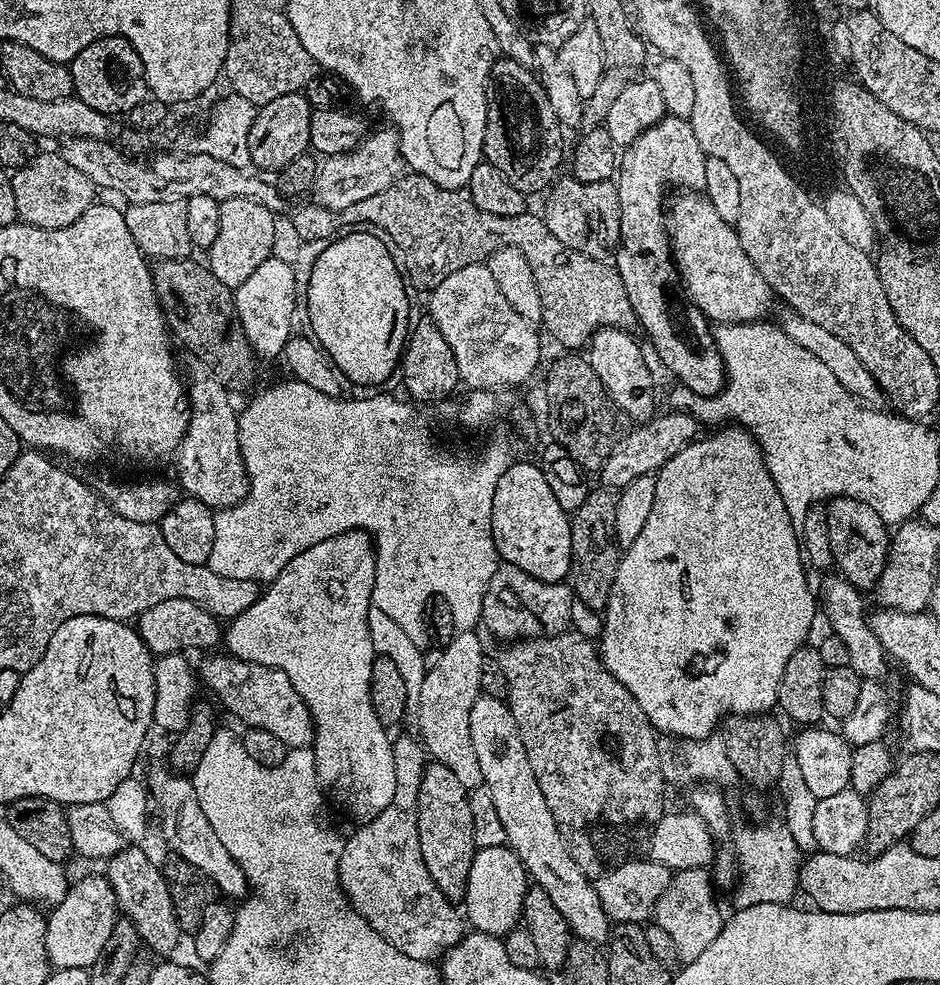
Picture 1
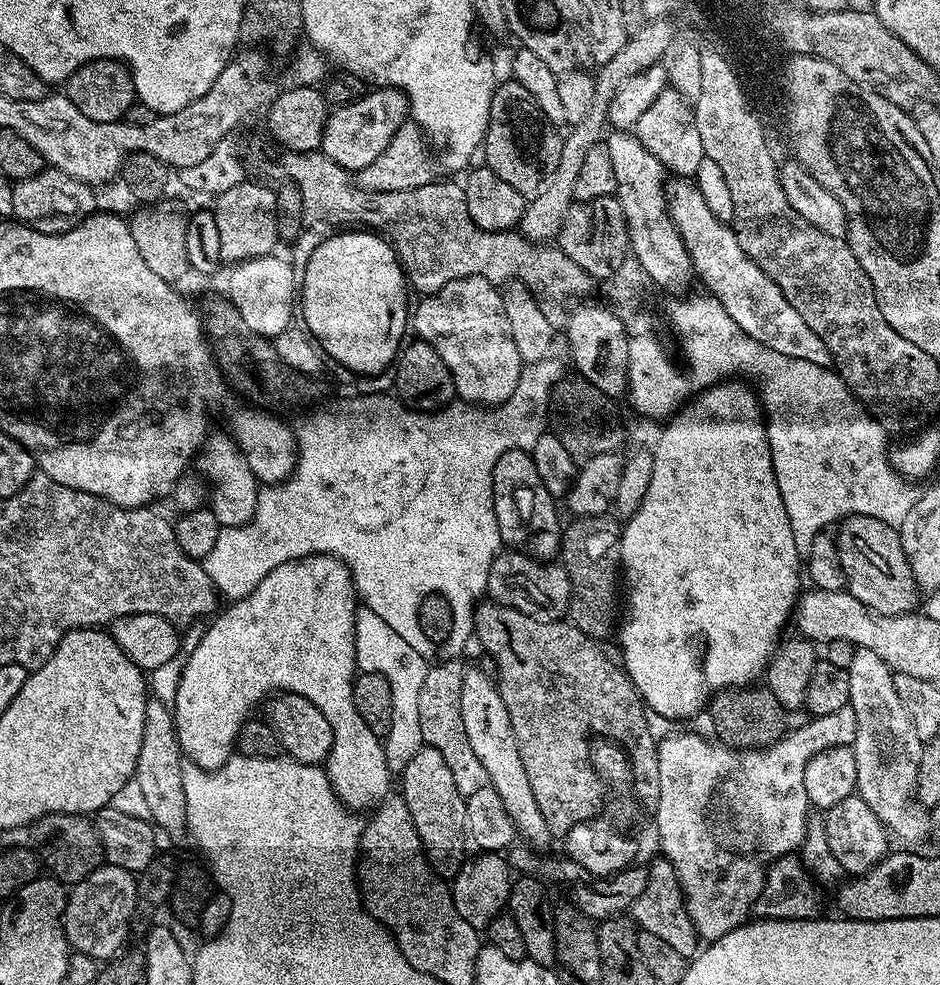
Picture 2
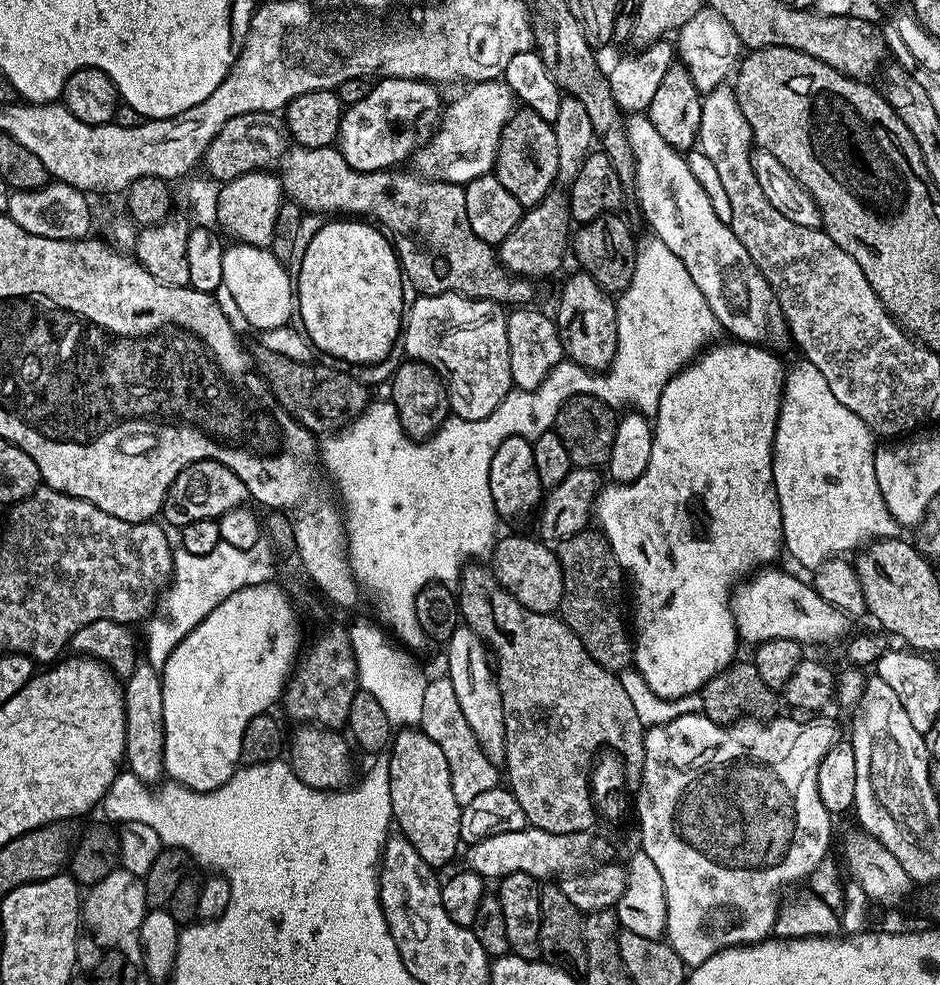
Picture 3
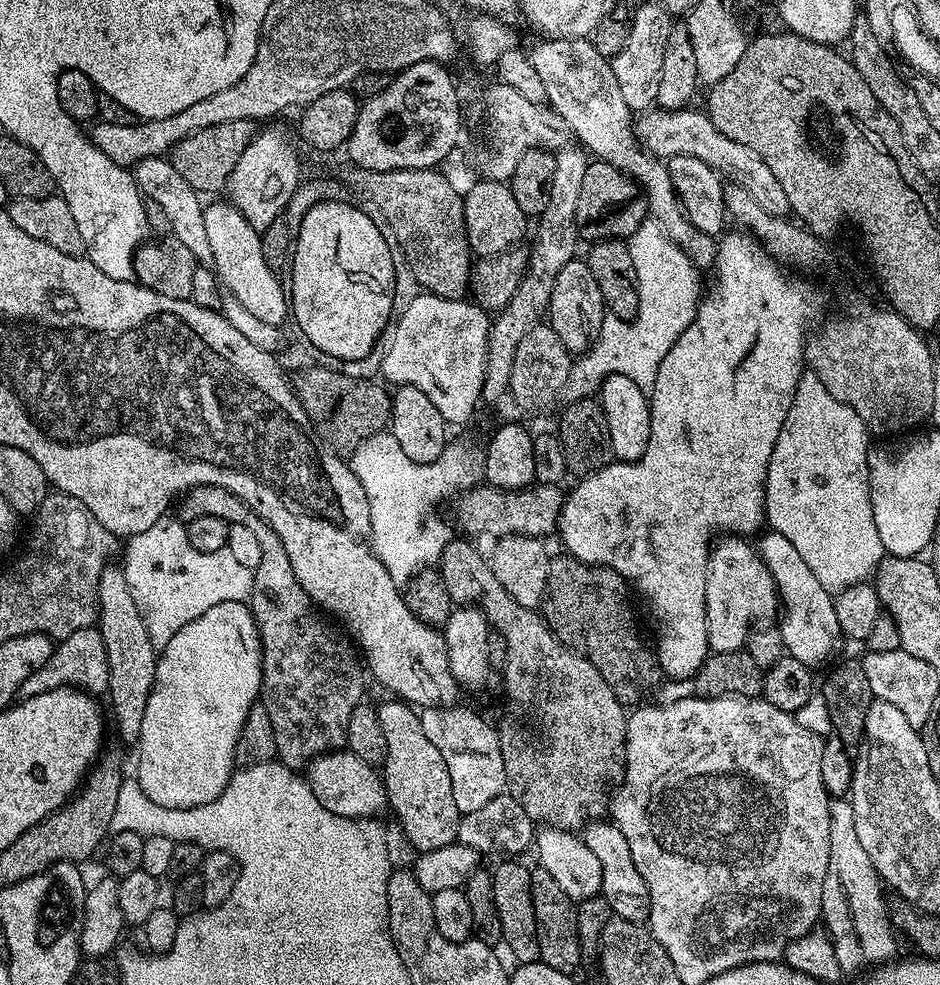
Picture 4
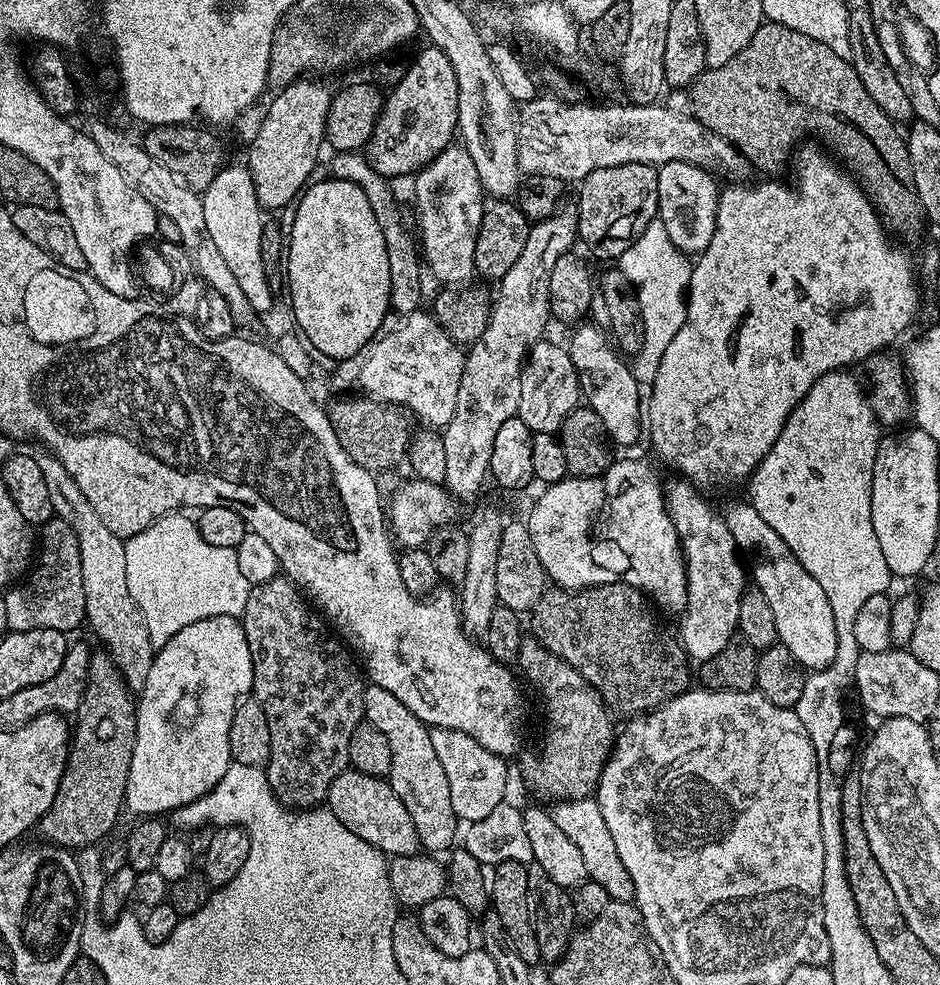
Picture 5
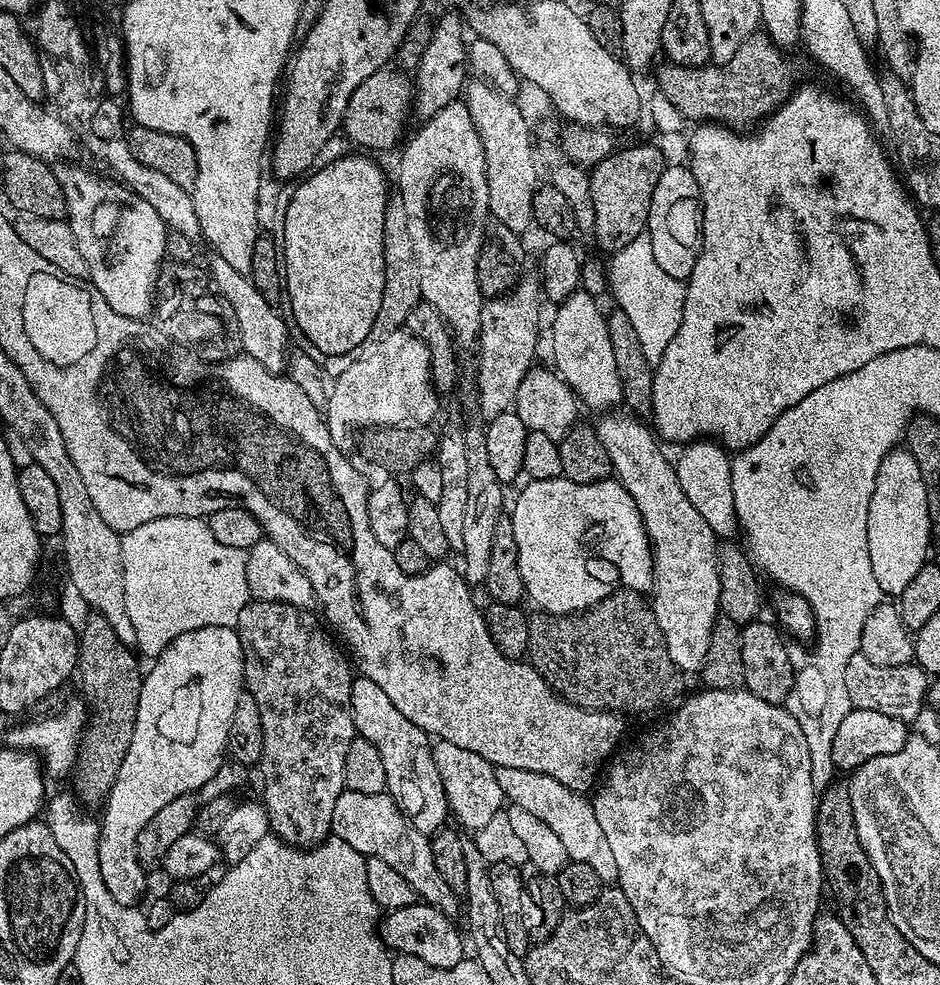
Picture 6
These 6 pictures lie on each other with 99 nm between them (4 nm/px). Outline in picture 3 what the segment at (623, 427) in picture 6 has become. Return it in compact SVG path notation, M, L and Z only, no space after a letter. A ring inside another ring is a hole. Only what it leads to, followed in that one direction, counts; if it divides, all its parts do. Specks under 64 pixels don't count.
M761 567L731 589L732 617L737 637L743 643L745 640L749 646L755 646L765 640L786 638L808 646L849 635L850 618L846 613L826 602L826 598L822 598L822 594L818 594L807 579L799 580L776 567Z

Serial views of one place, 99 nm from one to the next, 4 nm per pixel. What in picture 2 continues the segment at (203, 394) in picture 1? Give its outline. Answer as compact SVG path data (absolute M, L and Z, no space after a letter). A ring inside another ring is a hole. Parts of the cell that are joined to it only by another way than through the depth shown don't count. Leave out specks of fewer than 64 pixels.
M213 431L200 445L194 464L195 467L200 467L198 472L201 477L213 476L216 479L216 485L211 485L210 488L210 507L214 518L218 518L221 529L240 528L254 518L261 485L250 470L239 444L232 439L231 435L223 431L215 432Z

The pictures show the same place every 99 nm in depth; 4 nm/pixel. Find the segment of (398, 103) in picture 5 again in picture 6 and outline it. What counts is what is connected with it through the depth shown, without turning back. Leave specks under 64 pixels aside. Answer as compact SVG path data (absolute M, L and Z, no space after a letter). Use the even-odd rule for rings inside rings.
M456 10L445 11L445 16L440 16L435 21L433 38L422 54L420 67L414 72L414 112L421 118L438 114L447 104L453 103L465 87L464 70L469 63L469 53L466 51L466 39L464 40L466 24L463 19L460 21L458 13L460 12Z

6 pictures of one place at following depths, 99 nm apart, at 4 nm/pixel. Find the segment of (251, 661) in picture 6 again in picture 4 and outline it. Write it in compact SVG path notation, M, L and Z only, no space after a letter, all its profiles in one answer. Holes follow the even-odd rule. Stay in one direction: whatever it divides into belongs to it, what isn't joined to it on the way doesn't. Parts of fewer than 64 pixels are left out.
M203 484L189 489L177 503L176 516L185 524L196 518L216 517L229 525L247 526L262 546L262 562L252 574L250 607L260 635L264 671L259 699L274 725L279 763L300 770L319 756L343 749L348 743L350 714L365 699L366 668L353 641L321 615L298 578L294 578L294 566L290 566L290 554L286 554L282 538L224 487Z

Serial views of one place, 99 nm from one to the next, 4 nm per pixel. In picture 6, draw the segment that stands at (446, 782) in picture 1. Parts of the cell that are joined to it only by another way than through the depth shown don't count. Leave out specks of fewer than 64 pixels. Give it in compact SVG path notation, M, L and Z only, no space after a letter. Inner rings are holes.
M363 674L357 675L350 690L350 706L357 733L365 736L382 754L382 766L386 766L387 793L400 807L400 811L425 834L435 834L445 827L449 819L450 809L446 790L442 786L442 778L438 774L438 766L434 766L434 754L428 733L423 732L376 683L370 682Z

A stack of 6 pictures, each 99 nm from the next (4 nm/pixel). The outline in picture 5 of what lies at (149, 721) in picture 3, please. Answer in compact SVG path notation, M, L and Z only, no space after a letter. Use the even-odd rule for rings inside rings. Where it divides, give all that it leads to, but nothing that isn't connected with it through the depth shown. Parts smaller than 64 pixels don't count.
M40 450L35 453L35 458L46 481L46 491L50 494L53 513L76 531L78 554L82 558L82 590L86 590L84 619L87 627L92 627L93 634L104 643L101 644L103 651L107 652L114 666L118 666L124 685L138 694L146 686L146 678L156 657L156 649L150 642L150 630L146 630L142 610L138 610L126 586L124 540L106 530L102 518L94 510L94 506L86 502L86 494L78 490L78 482L70 478L70 474L57 456L53 456L47 450Z

